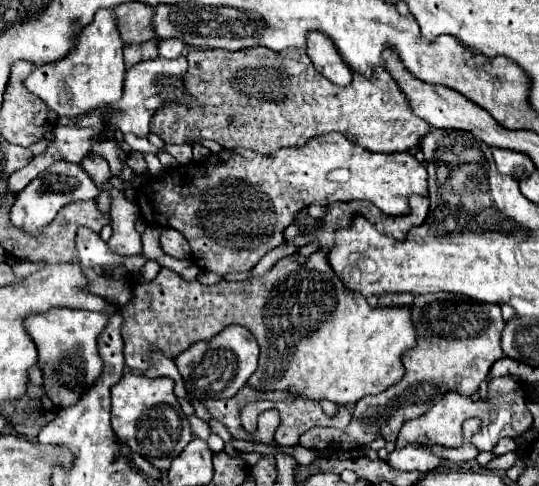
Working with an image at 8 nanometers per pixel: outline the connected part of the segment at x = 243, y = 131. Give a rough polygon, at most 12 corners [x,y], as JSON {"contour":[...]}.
{"contour":[[190,48],[150,132],[272,152],[430,130],[392,76],[328,82],[300,48]]}

